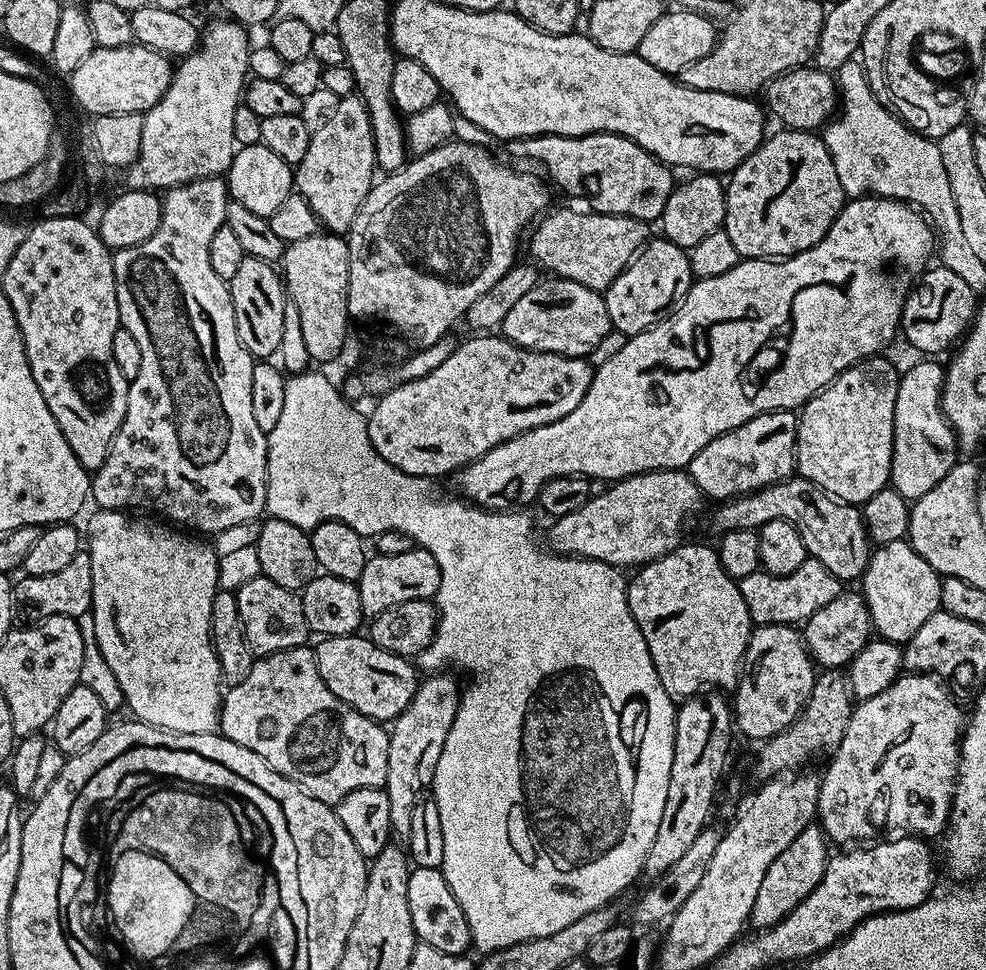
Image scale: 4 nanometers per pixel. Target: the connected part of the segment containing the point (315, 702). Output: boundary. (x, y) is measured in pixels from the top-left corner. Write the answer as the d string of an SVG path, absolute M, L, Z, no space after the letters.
M311 647L291 648L261 655L242 682L231 685L220 702L219 735L258 754L278 774L293 780L318 802L335 806L350 790L383 788L386 782L389 729L381 721L366 718L322 682L316 654Z

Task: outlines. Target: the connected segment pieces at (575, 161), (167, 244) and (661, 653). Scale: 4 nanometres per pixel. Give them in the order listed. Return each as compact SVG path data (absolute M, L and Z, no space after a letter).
M609 132L589 136L527 136L525 140L507 141L506 148L517 165L539 170L566 195L581 196L594 212L656 222L674 187L673 169L669 165L642 150L630 138Z
M207 176L201 180L192 180L189 184L179 184L177 188L169 188L162 196L162 218L155 234L138 246L119 249L112 257L120 322L126 331L134 334L134 342L138 342L138 350L142 350L142 367L138 369L138 378L131 380L128 385L126 418L122 418L118 434L114 434L114 442L106 454L106 462L95 469L90 480L90 500L93 505L96 503L97 509L110 512L143 510L148 514L159 514L165 521L183 526L196 534L215 534L230 530L230 526L252 524L265 515L268 507L268 438L254 419L254 410L250 403L250 374L254 358L238 338L229 281L218 278L218 274L214 274L210 267L210 241L214 239L214 233L226 223L229 203L228 185L219 176Z
M684 542L673 552L643 565L637 572L640 573L633 580L631 577L627 581L628 605L634 622L638 622L638 630L642 630L642 638L646 638L662 690L666 690L674 702L683 702L709 686L720 690L735 689L754 625L739 583L723 568L719 551L704 544Z

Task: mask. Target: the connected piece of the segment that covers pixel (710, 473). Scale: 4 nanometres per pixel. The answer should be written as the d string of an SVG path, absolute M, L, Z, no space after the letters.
M795 411L786 412L764 412L760 416L750 418L742 426L714 438L714 442L707 444L688 463L686 469L692 477L701 493L705 497L713 496L713 501L723 502L734 496L747 496L749 492L756 492L759 488L766 488L770 484L777 484L780 480L786 480L793 475L796 466L796 421L798 419Z

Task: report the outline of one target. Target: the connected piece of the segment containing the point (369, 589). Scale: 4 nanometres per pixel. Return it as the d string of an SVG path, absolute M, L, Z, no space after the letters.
M417 546L406 554L382 556L369 555L358 581L362 610L365 617L376 617L384 610L398 607L415 599L432 600L440 588L440 567L434 562L434 554Z

